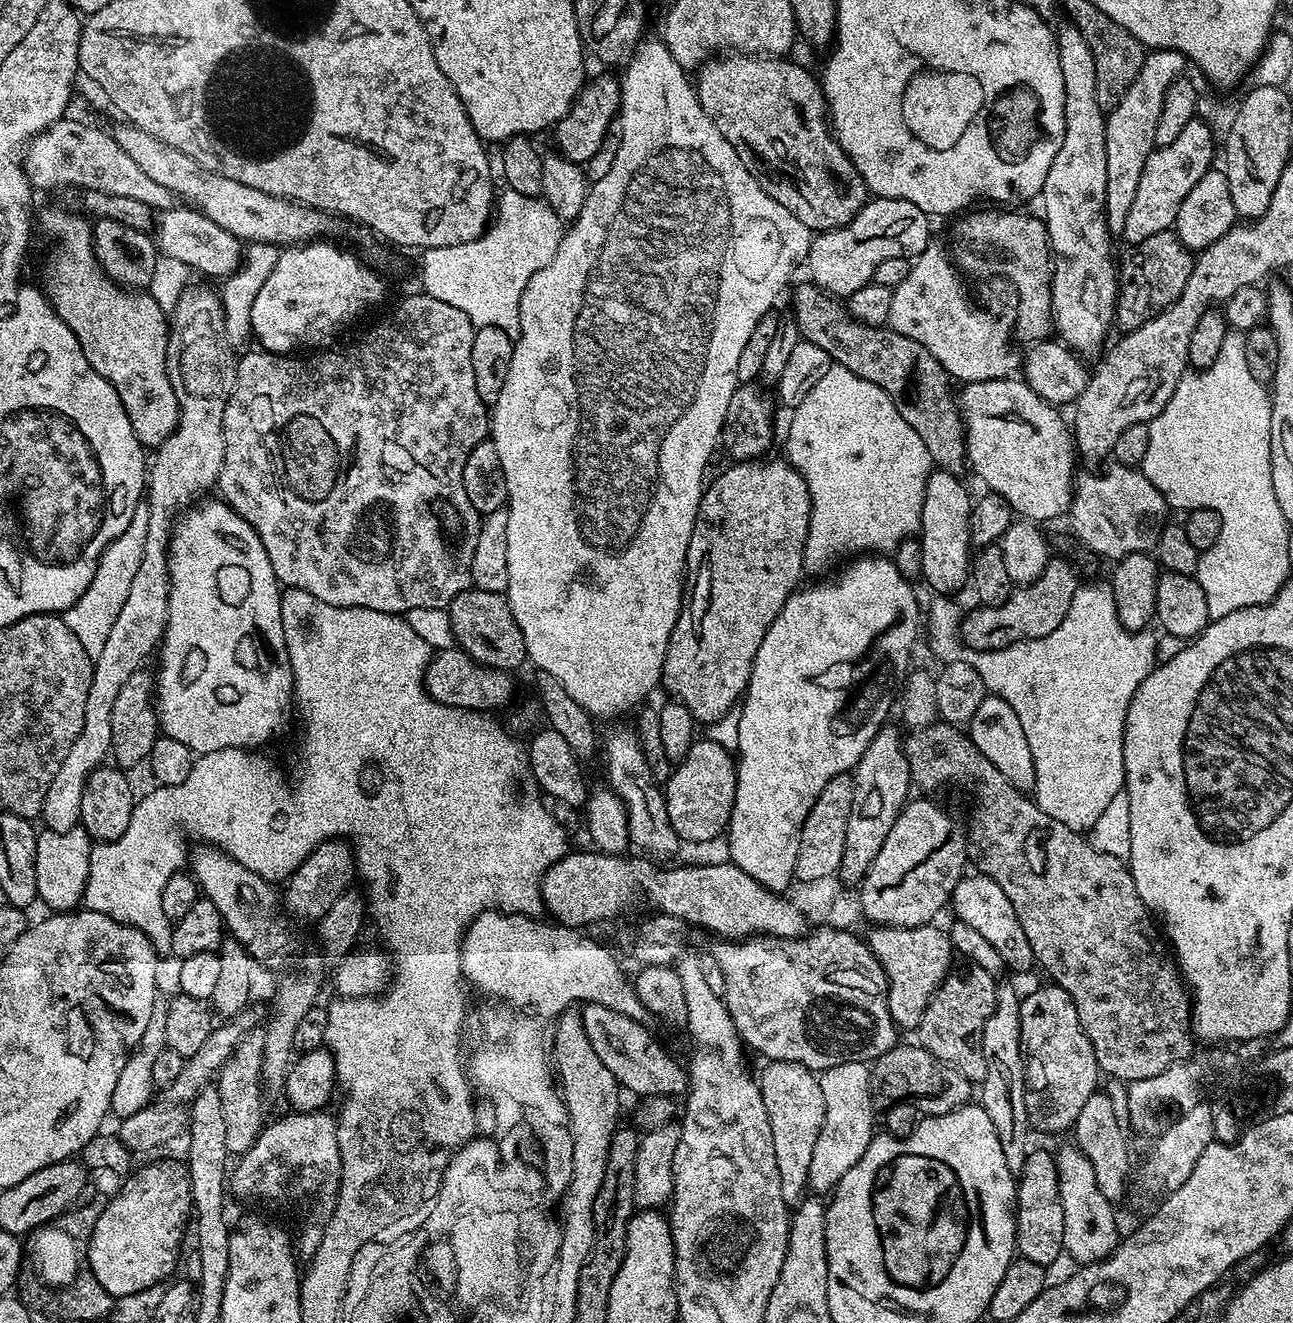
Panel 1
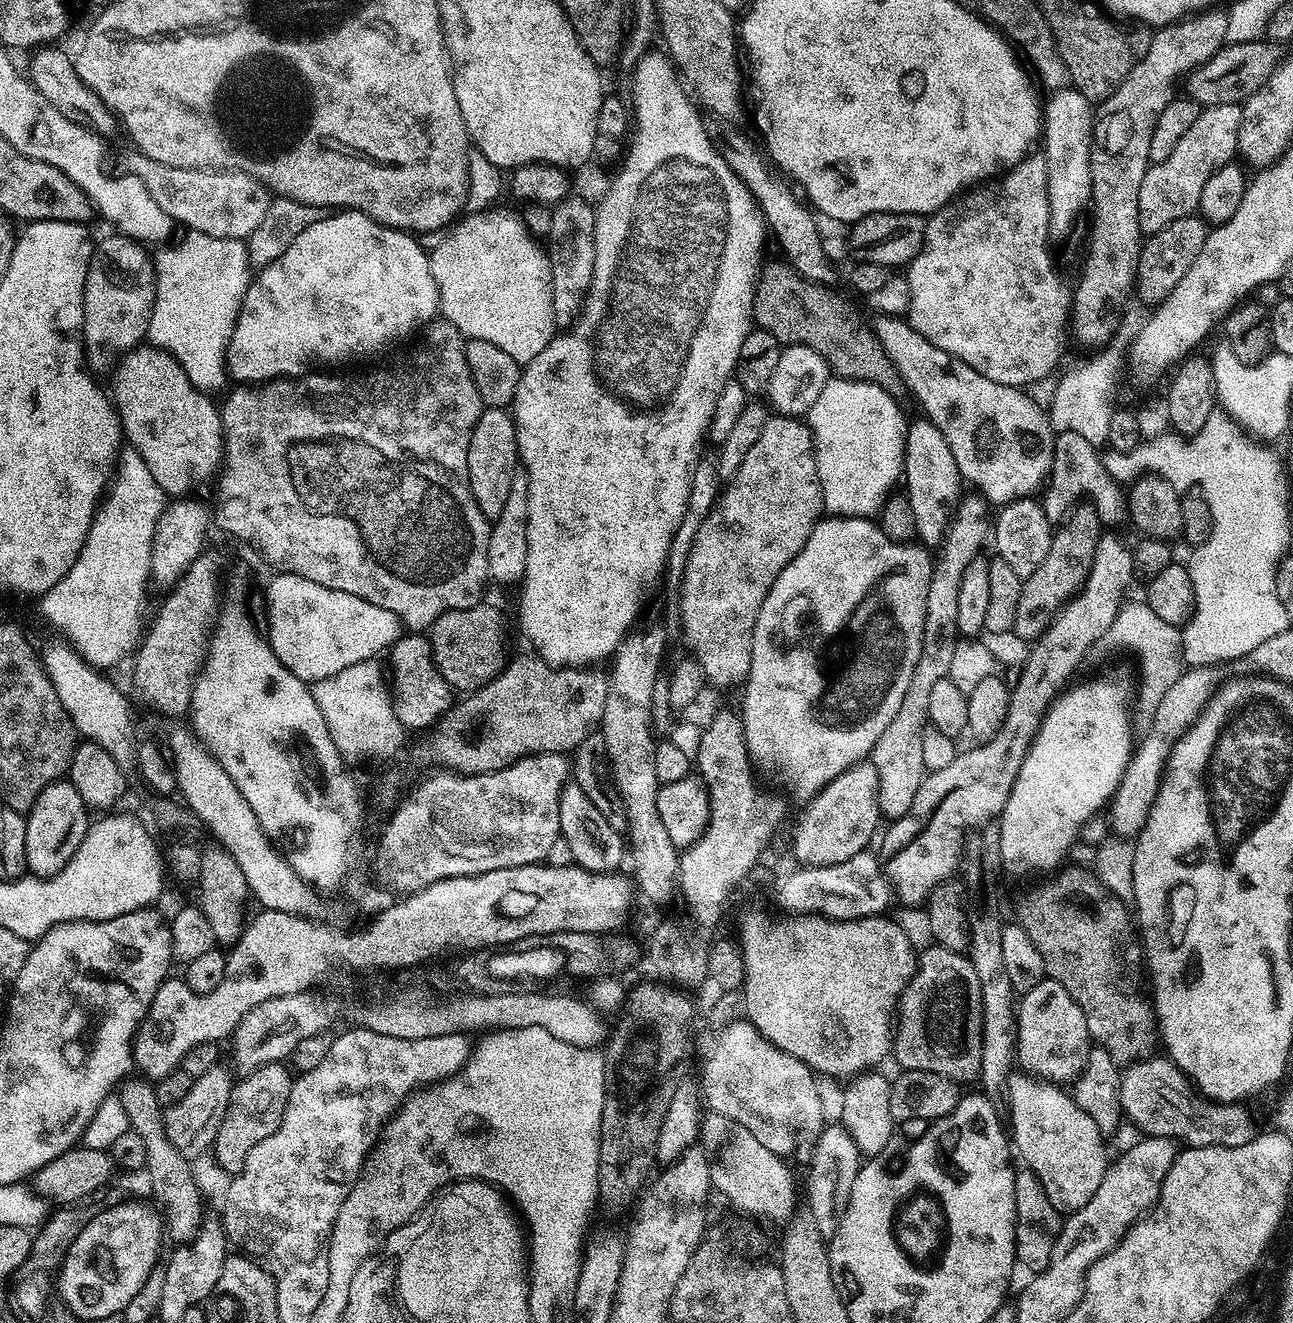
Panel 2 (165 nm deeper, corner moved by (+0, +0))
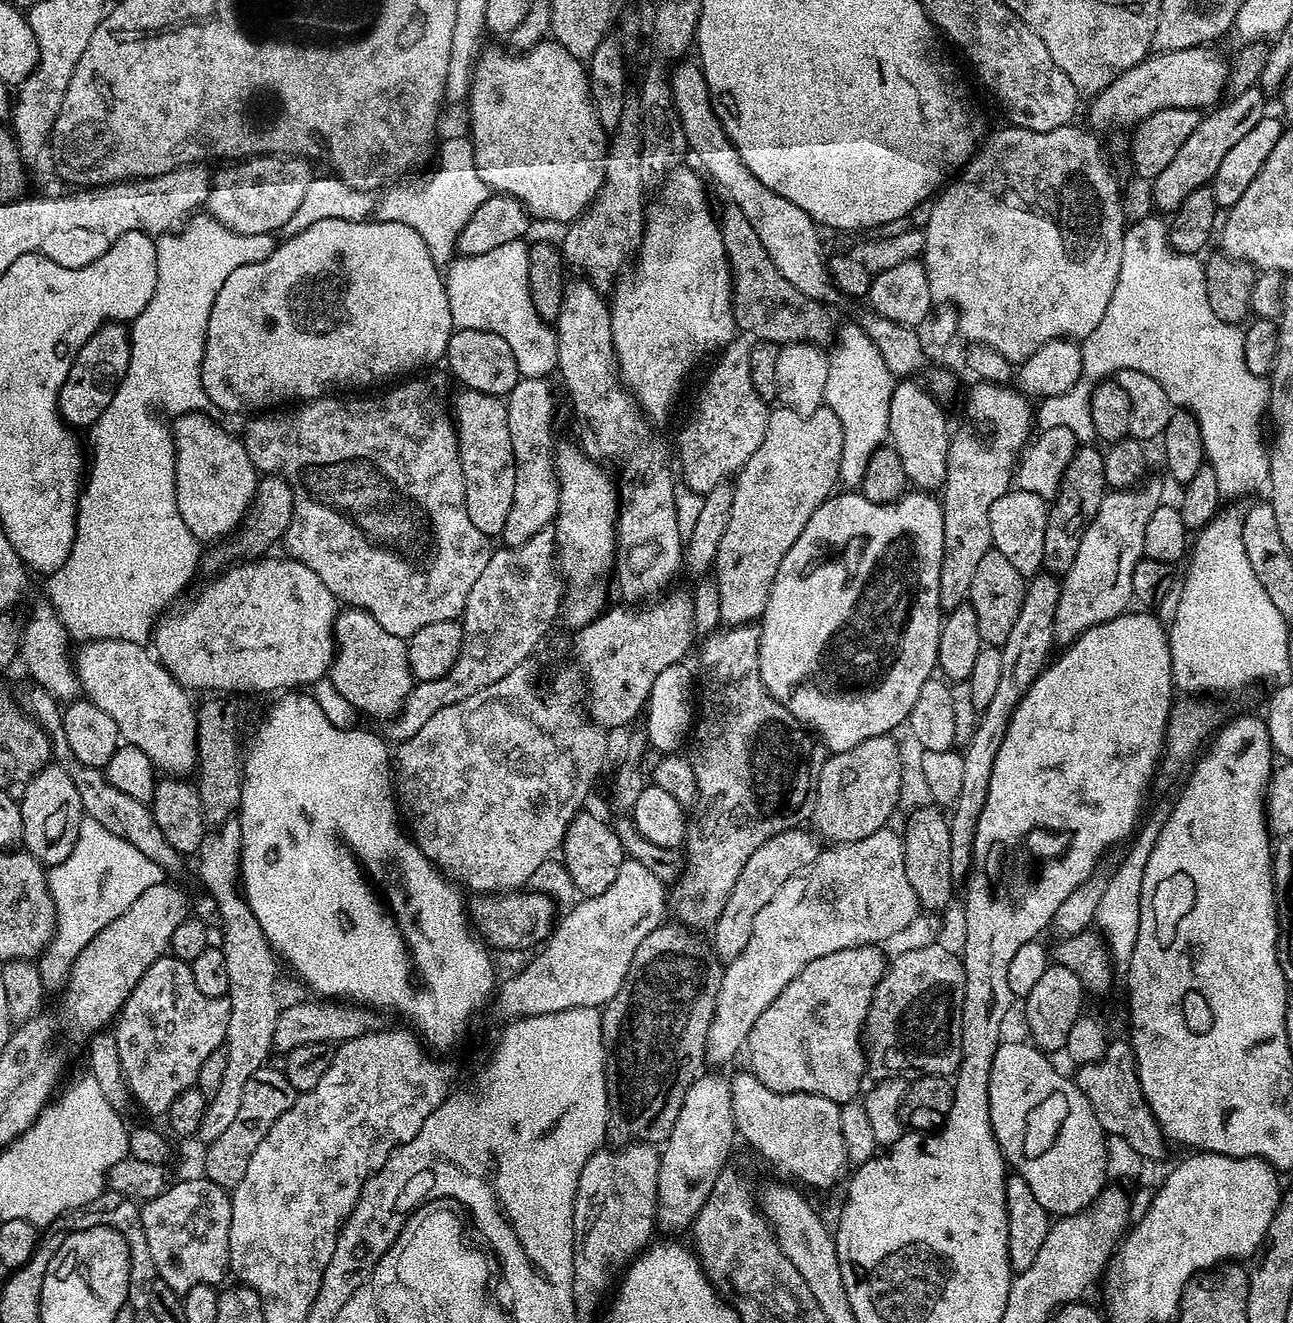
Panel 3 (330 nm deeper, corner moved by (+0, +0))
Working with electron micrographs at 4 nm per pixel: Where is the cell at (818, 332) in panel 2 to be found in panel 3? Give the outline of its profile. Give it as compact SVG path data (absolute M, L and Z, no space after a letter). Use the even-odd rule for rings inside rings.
M728 206L719 225L728 251L728 263L732 266L732 313L737 329L741 333L749 332L744 334L756 340L772 340L781 346L801 342L831 345L838 328L835 323L832 325L832 316L824 309L827 307L802 294L802 290L794 290L794 286L782 278L770 254L766 254L766 246L762 246L758 234L754 234L754 226L746 222L746 214L735 206Z

